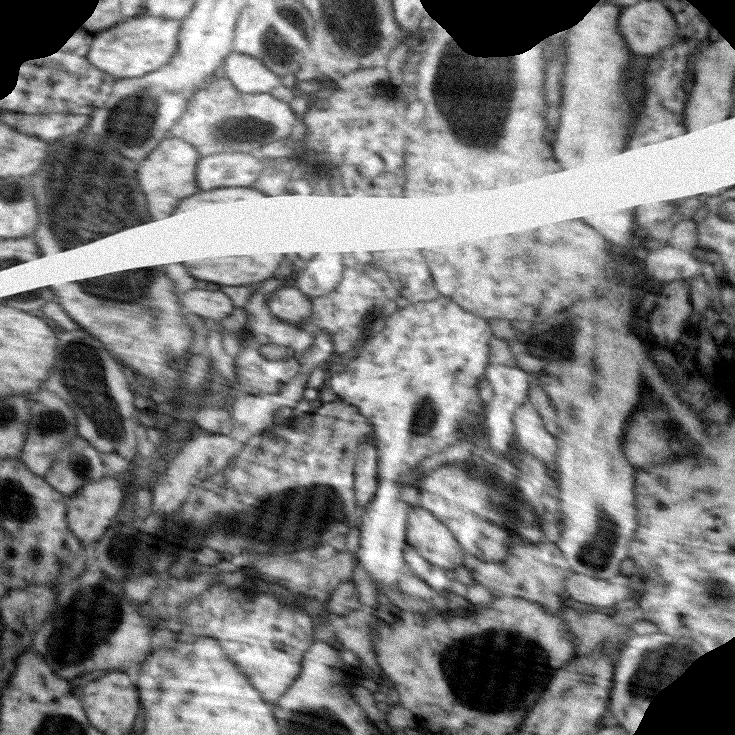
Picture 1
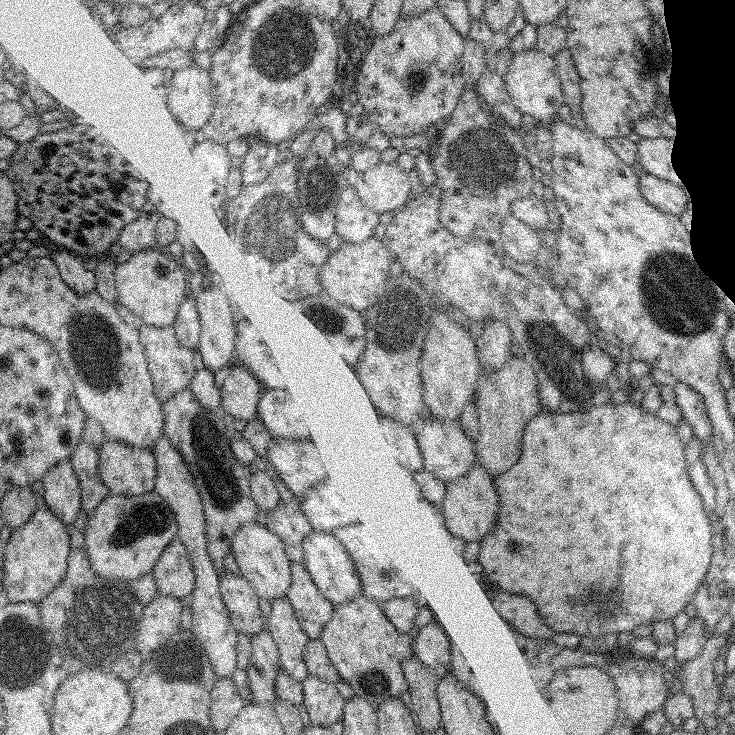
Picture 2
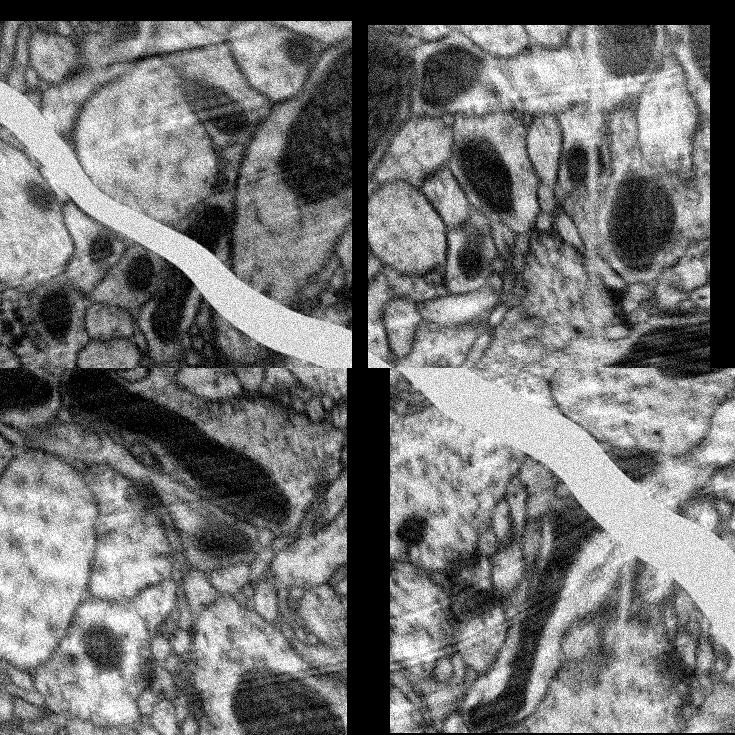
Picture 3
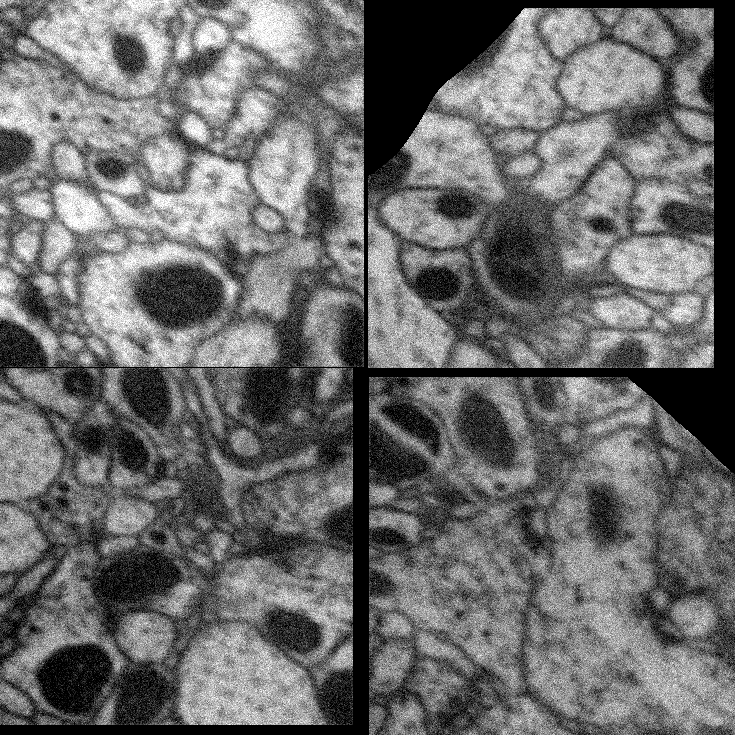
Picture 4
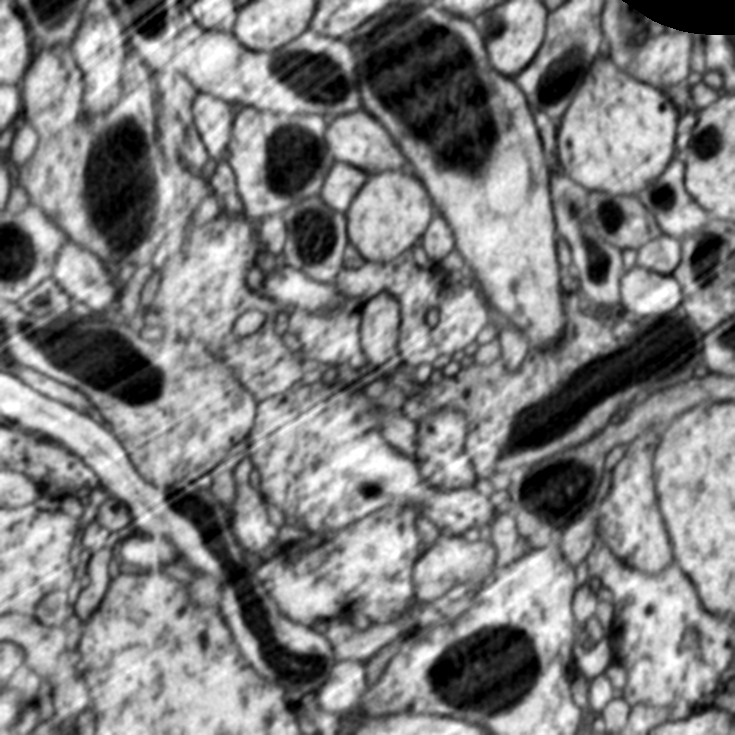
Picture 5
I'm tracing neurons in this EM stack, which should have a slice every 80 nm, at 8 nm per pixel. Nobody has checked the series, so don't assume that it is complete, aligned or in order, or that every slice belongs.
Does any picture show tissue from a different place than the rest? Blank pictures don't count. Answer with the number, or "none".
2

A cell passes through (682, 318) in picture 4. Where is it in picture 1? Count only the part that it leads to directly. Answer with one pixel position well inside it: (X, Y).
(289, 303)

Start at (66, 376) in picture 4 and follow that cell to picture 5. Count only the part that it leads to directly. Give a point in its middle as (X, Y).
(677, 214)

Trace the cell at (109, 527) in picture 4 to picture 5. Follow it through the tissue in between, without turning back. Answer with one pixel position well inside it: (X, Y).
(644, 292)

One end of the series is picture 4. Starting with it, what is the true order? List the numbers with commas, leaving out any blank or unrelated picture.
4, 1, 3, 5

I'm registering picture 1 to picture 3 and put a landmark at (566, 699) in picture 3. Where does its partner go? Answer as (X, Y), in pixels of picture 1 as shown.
(661, 496)

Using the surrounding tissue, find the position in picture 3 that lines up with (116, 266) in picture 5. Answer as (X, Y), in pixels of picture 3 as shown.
(641, 279)

